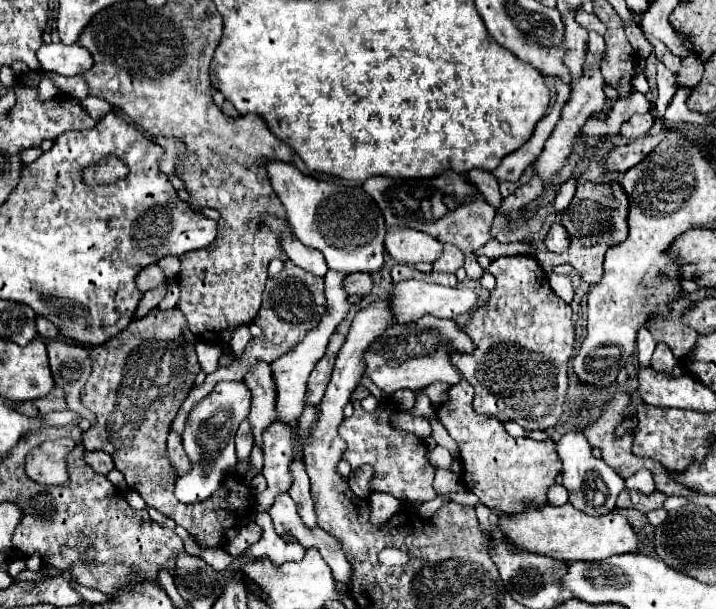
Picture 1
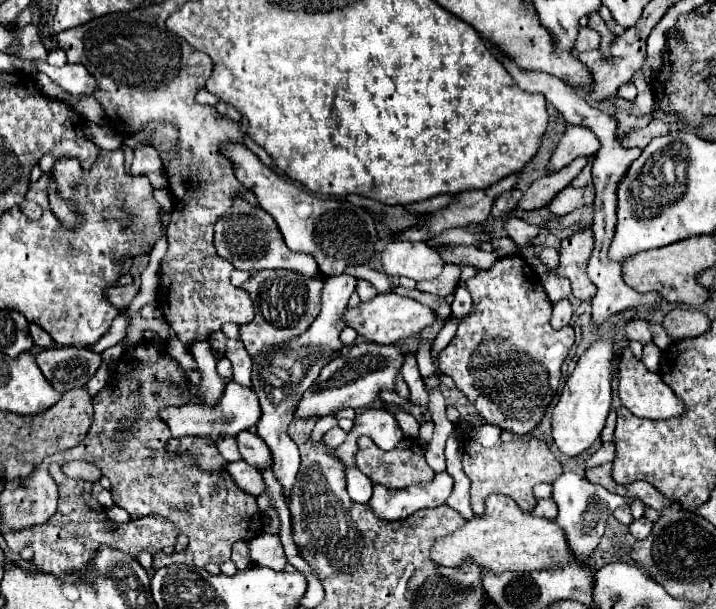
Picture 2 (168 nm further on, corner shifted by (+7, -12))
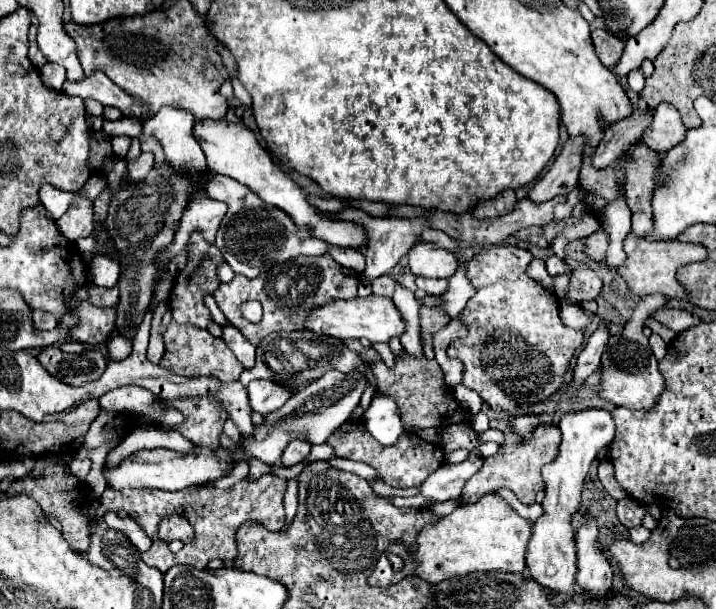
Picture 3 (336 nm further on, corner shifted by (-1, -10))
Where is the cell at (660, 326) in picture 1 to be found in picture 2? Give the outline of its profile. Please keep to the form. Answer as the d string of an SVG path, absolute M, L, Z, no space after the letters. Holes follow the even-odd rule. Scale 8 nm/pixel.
M639 318L631 320L631 322L627 322L625 338L627 340L637 340L641 344L651 344L653 342L651 326L653 326L653 322L649 322L649 320L639 320Z

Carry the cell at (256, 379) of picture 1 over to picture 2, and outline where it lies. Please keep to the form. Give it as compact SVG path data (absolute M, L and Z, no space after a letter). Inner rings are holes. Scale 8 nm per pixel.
M227 340L227 354L233 364L233 380L241 386L251 386L251 356L247 354L245 346L239 340Z

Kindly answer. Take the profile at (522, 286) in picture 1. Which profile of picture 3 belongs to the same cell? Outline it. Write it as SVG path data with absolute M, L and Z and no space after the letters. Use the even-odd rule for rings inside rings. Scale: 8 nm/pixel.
M491 246L467 262L467 278L477 288L477 294L467 302L461 314L469 334L453 340L447 348L449 358L459 358L465 364L463 384L475 390L497 412L513 412L519 406L537 404L557 392L575 350L583 344L581 330L563 326L559 318L559 298L555 292L545 290L531 276L527 276L527 266L531 260L533 254L529 250L517 246Z

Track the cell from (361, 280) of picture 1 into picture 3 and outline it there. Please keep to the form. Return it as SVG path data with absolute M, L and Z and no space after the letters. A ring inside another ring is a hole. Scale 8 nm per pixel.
M379 276L379 278L375 278L375 282L373 282L373 294L375 296L387 296L387 298L391 298L393 290L395 290L395 280L391 276Z

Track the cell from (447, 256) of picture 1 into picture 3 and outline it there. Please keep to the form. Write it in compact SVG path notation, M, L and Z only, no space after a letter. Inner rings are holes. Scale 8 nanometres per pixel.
M417 278L417 280L415 280L415 284L417 284L417 288L425 290L427 294L435 294L435 296L443 294L443 292L445 292L445 288L447 288L447 280L431 280L431 278Z

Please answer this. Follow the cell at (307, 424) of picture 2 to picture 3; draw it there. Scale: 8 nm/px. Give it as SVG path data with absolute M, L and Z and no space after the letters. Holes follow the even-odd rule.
M291 442L291 446L287 446L287 450L281 456L281 466L293 466L305 460L305 456L309 454L311 446L307 446L307 442Z

